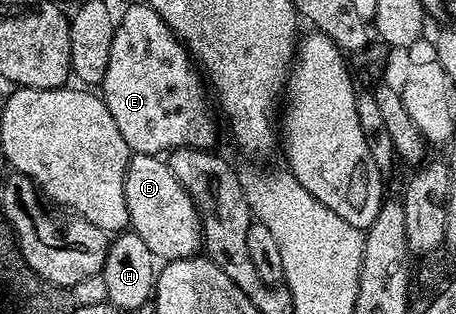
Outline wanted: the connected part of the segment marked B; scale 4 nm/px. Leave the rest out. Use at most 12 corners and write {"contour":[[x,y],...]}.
{"contour":[[132,154],[130,228],[156,260],[202,250],[202,217],[167,163]]}

